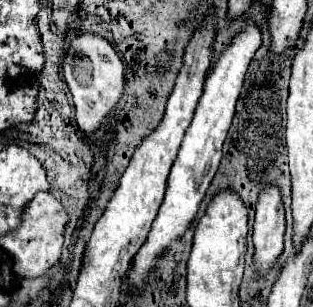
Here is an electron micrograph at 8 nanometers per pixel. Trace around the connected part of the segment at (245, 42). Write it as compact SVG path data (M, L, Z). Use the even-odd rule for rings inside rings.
M248 20L246 28L240 30L232 42L226 46L226 50L220 54L220 58L216 60L212 72L206 78L204 84L204 94L196 106L194 118L184 134L184 140L180 144L180 152L178 158L170 170L168 176L168 190L164 196L164 202L160 206L160 212L152 224L152 230L148 234L146 244L138 250L138 254L134 256L134 264L130 270L130 286L134 288L144 288L146 286L146 278L150 274L150 270L154 268L154 262L164 254L166 246L174 246L180 236L188 230L190 222L194 220L198 206L218 170L220 158L222 158L222 144L226 140L228 128L232 124L234 118L234 108L236 108L236 100L242 92L242 82L244 82L244 74L248 70L248 64L254 56L254 52L260 48L262 44L262 32L260 28Z

